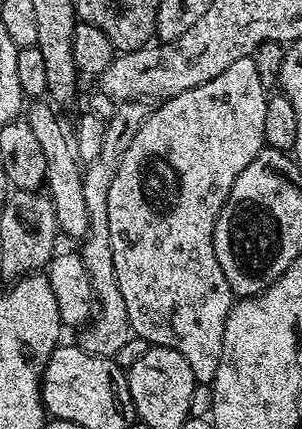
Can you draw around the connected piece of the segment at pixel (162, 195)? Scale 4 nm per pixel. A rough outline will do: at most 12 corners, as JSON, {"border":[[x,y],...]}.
{"border":[[254,60],[160,101],[109,184],[134,337],[196,383],[233,295],[213,232],[265,148]]}

